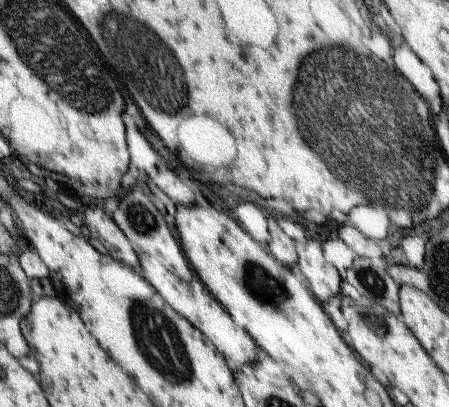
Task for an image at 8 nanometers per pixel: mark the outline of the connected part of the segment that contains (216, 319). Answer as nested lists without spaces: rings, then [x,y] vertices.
[[[136,251],[136,255],[139,259],[139,269],[144,274],[144,277],[148,280],[148,283],[152,284],[152,287],[155,287],[159,294],[163,296],[165,300],[167,300],[168,305],[174,309],[174,311],[179,312],[181,316],[186,318],[191,324],[195,324],[197,328],[215,346],[224,352],[225,357],[230,355],[232,359],[236,359],[236,361],[240,361],[240,363],[244,363],[244,365],[251,365],[254,362],[254,353],[256,353],[256,347],[254,347],[254,343],[252,343],[252,339],[244,333],[244,331],[240,331],[240,329],[236,329],[234,325],[232,325],[232,319],[230,319],[230,315],[222,309],[222,304],[216,299],[212,299],[210,295],[208,295],[208,291],[206,291],[206,286],[202,285],[198,278],[191,280],[184,280],[182,277],[179,277],[174,270],[172,270],[165,263],[162,263],[160,259],[156,257],[152,257],[148,255],[148,253]]]

